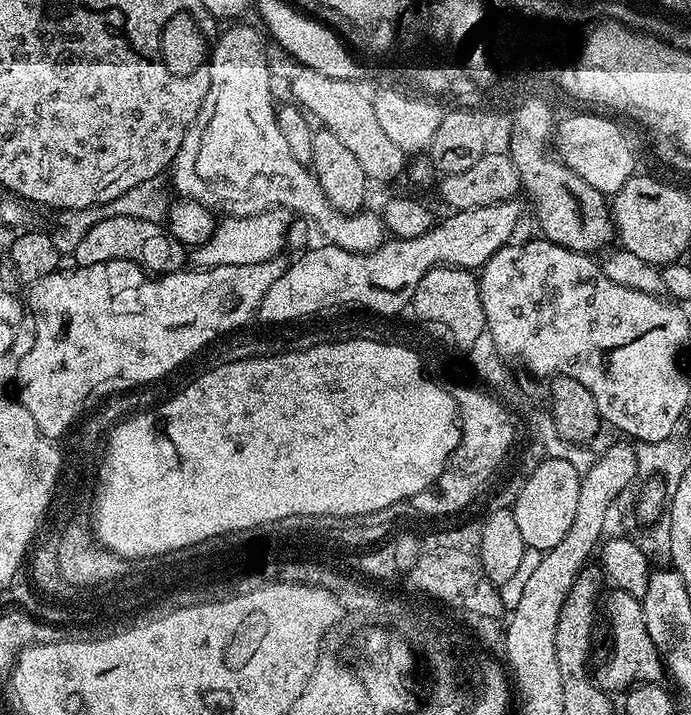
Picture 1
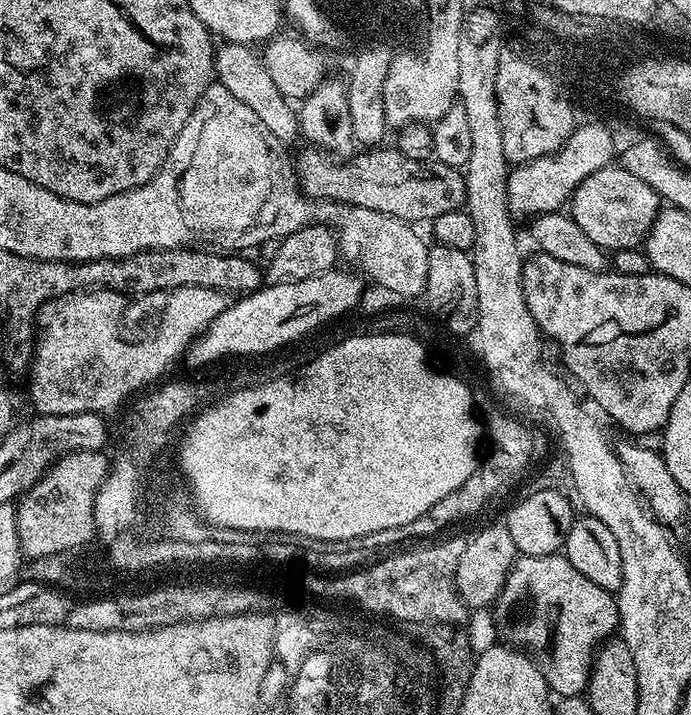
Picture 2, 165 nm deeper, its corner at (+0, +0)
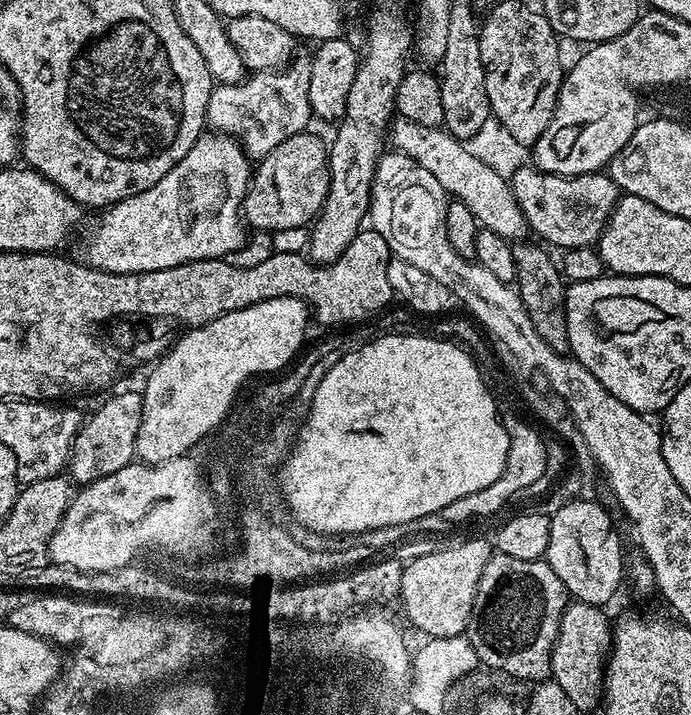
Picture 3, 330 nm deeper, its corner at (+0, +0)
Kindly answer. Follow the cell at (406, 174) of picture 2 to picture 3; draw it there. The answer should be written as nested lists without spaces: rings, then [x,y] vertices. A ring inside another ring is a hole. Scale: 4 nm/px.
[[[312,130],[294,134],[294,138],[286,138],[286,142],[274,146],[274,150],[255,165],[252,182],[244,195],[243,223],[257,233],[269,234],[311,225],[328,197],[332,177],[328,170],[328,149],[326,140],[315,136]]]

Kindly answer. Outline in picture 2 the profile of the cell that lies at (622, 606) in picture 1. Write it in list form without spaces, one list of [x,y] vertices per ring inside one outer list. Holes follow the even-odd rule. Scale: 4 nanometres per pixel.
[[[557,554],[554,556],[522,556],[517,555],[516,563],[512,565],[508,571],[508,577],[504,583],[504,588],[500,592],[500,596],[496,599],[494,605],[494,615],[496,617],[496,630],[501,641],[507,642],[509,645],[515,646],[528,654],[537,654],[536,652],[548,652],[548,656],[539,657],[538,664],[540,668],[546,670],[544,673],[545,680],[551,691],[557,697],[579,696],[587,689],[588,679],[592,677],[592,666],[594,663],[594,653],[599,649],[600,645],[605,643],[609,638],[615,637],[618,632],[620,622],[620,611],[616,605],[616,597],[613,593],[607,592],[602,586],[598,586],[594,582],[590,582],[590,578],[586,578],[586,574],[578,574],[578,570],[574,570],[574,566],[568,561],[567,556]]]

